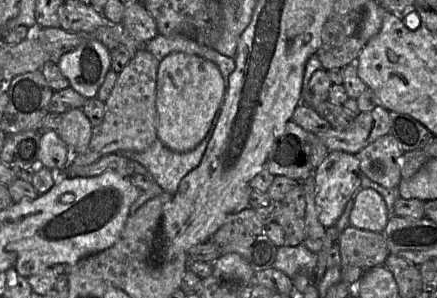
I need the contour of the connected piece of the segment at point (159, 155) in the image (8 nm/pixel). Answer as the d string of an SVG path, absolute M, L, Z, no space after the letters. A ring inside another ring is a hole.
M220 110L217 112L215 116L215 120L212 121L212 125L205 138L192 151L186 153L177 153L169 150L159 140L156 140L152 146L150 146L145 152L142 153L137 153L132 151L118 151L115 153L131 161L140 163L145 168L147 168L147 170L152 175L152 178L154 179L153 185L149 189L145 191L141 191L138 198L131 205L130 214L134 214L144 203L160 195L162 192L167 192L172 196L176 193L182 178L185 177L190 171L195 169L200 164L203 155L205 153L205 150L208 146L208 143L212 138L216 123L218 121L219 114L220 114Z

